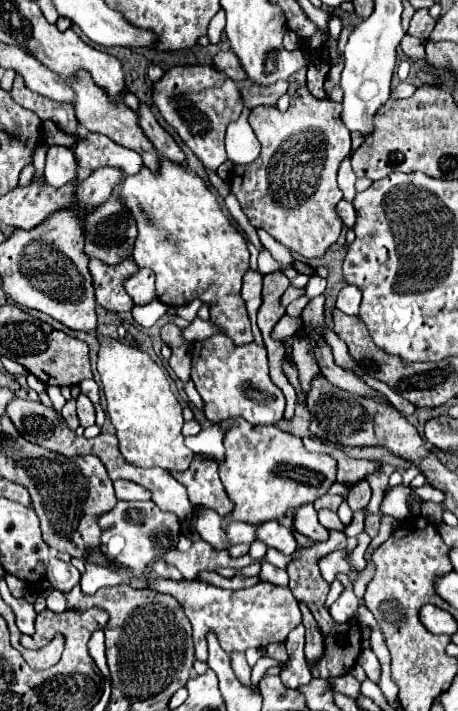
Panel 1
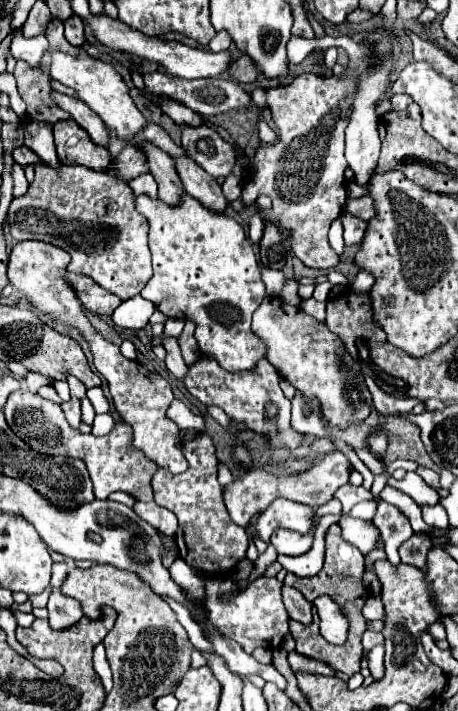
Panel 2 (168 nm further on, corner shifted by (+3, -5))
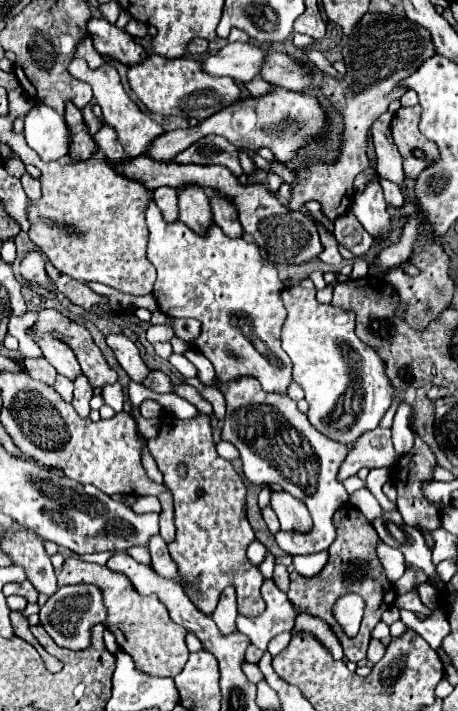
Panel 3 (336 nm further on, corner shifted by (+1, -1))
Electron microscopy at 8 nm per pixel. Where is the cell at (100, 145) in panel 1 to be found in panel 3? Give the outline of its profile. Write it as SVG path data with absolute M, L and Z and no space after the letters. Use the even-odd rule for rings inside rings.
M160 186L156 190L152 190L152 196L154 196L154 202L158 204L158 208L162 210L164 218L166 220L178 220L178 204L176 204L176 190L174 188L168 188L168 186Z

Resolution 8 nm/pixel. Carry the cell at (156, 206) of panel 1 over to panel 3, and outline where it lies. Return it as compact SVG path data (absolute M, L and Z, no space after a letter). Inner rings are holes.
M148 202L146 224L150 230L148 260L158 270L152 294L166 316L196 318L202 322L202 332L194 340L194 348L214 364L216 378L220 382L228 382L238 376L254 376L266 392L286 392L292 380L292 364L280 346L280 328L284 322L280 292L284 290L284 284L278 278L274 264L260 258L256 244L246 238L230 238L216 224L210 224L204 234L196 234L180 220L166 222L154 202Z

